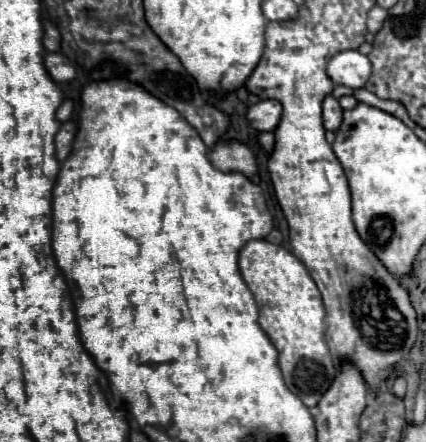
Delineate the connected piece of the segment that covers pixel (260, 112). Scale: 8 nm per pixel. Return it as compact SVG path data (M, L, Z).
M259 100L259 102L249 106L247 120L259 132L263 132L263 130L273 132L279 118L281 118L281 110L283 108L281 108L281 104L277 100Z

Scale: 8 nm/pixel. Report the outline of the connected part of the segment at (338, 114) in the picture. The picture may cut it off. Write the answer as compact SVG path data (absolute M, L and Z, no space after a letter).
M329 94L325 100L323 100L323 126L325 130L331 130L331 132L337 132L339 126L343 122L343 108L339 106L339 102Z

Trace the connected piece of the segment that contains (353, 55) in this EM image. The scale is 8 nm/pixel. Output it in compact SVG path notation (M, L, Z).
M345 50L329 60L327 74L335 84L349 88L361 88L371 76L371 62L357 50Z

